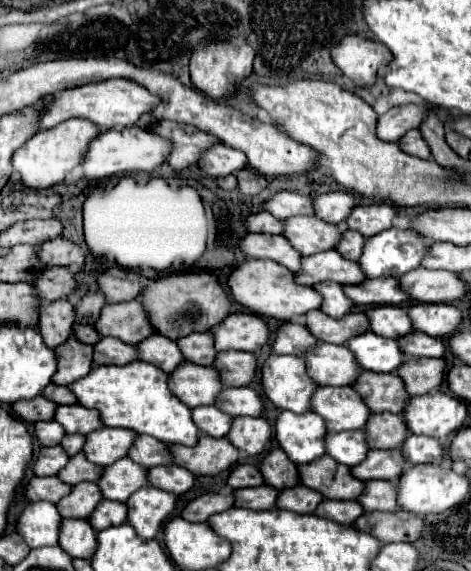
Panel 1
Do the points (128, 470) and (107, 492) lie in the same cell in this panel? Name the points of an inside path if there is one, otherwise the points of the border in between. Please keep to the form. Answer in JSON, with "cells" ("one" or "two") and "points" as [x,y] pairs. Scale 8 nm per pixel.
{"cells":"one","points":[[133,486]]}

